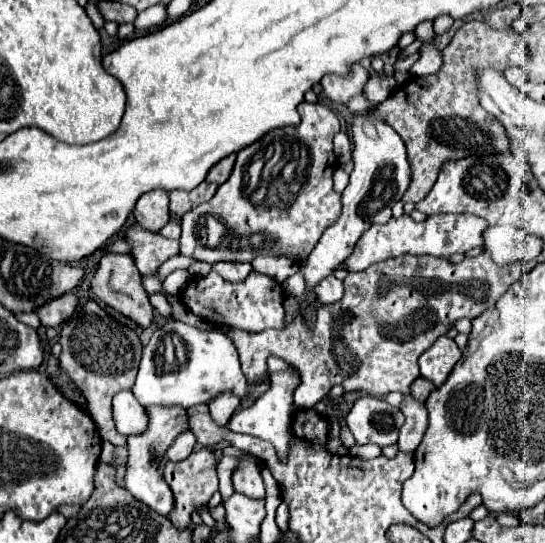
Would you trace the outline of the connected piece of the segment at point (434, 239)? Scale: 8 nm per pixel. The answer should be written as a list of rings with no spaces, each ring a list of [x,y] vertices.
[[[402,214],[400,218],[392,218],[384,226],[374,226],[362,234],[362,238],[356,242],[354,252],[344,260],[344,270],[348,272],[364,271],[368,266],[396,258],[402,254],[430,254],[438,258],[450,258],[450,254],[456,252],[468,252],[472,248],[482,246],[482,232],[488,228],[488,222],[478,216],[468,214],[436,214],[428,216],[426,222],[414,222],[408,214]]]

